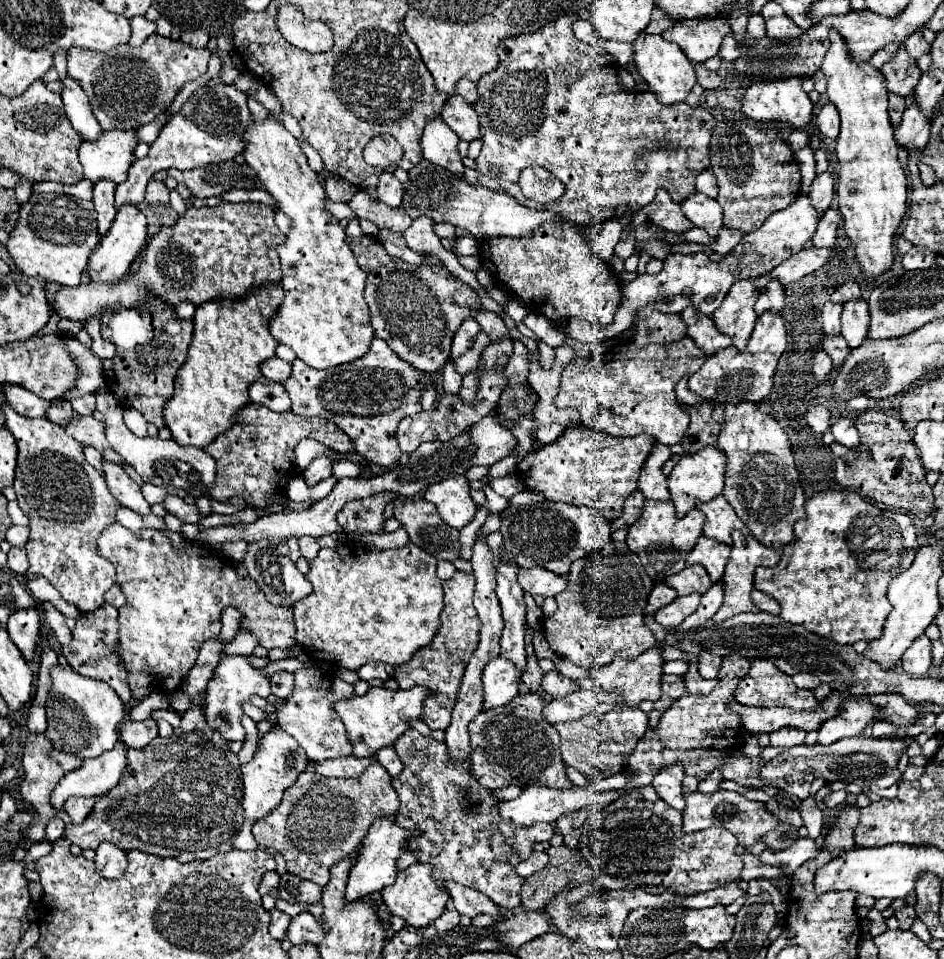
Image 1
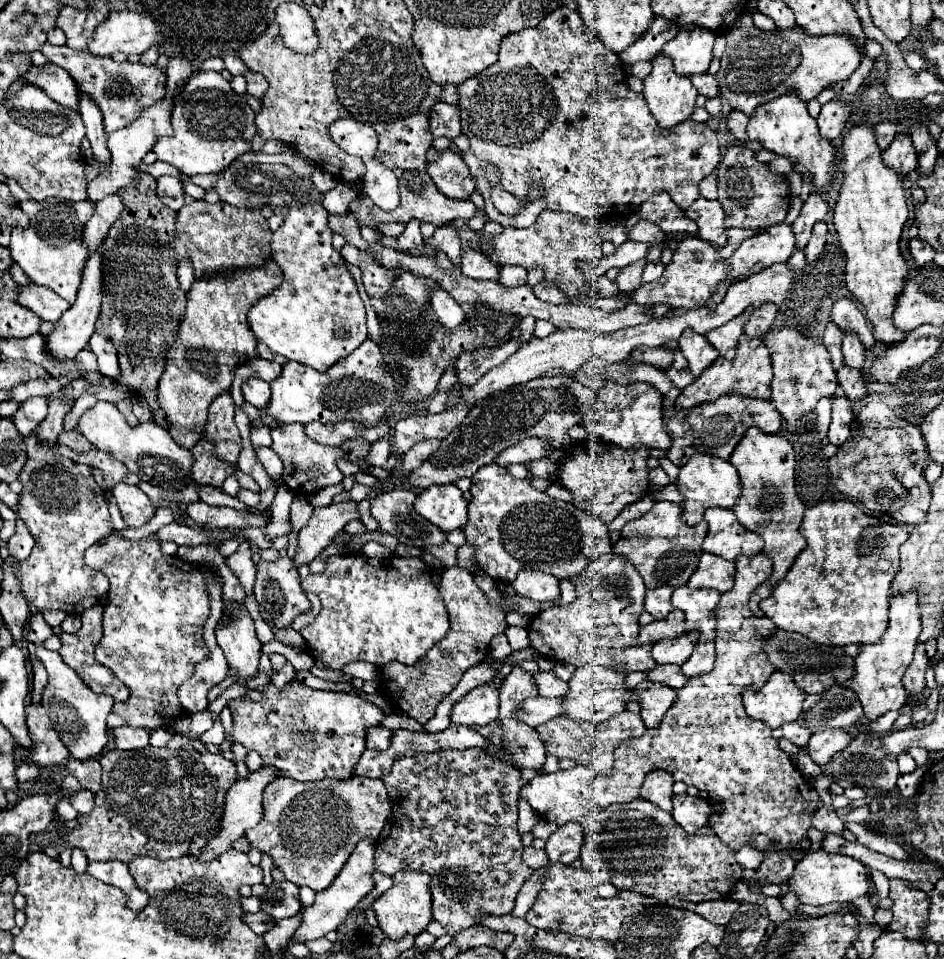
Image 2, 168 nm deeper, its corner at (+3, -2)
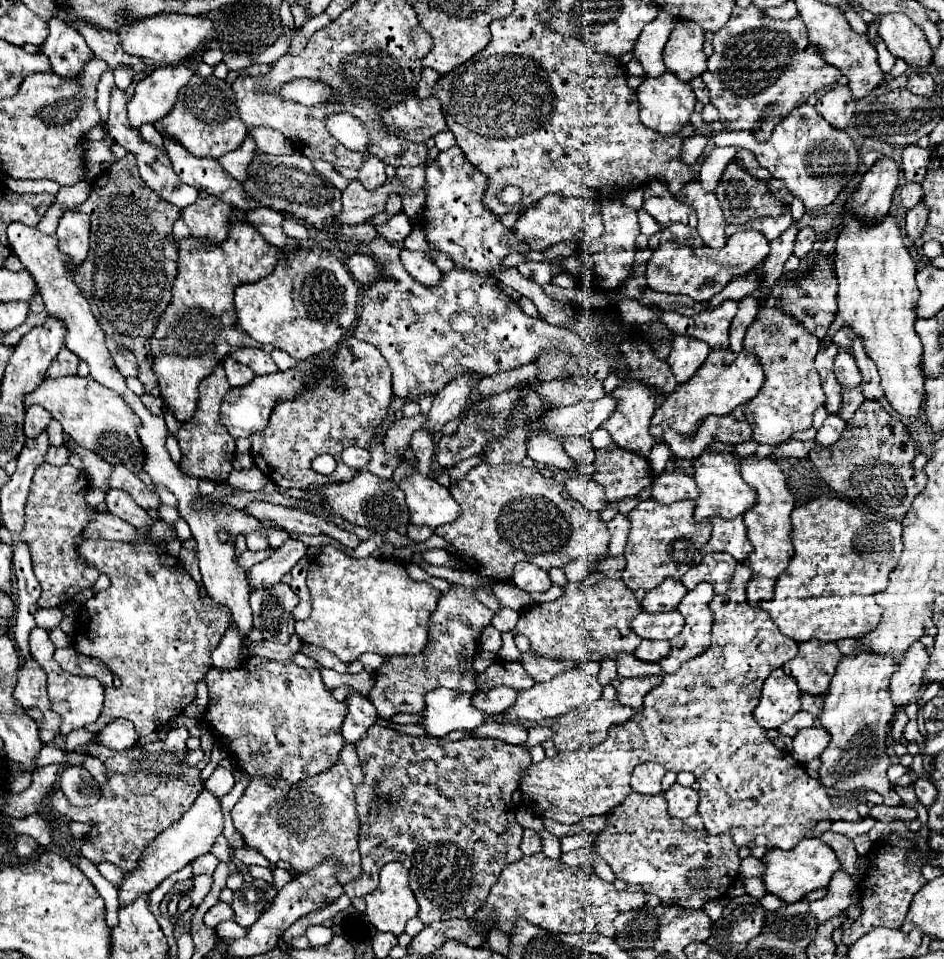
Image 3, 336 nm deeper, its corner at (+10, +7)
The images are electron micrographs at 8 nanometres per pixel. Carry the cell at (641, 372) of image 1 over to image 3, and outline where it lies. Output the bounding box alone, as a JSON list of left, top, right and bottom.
[601,383,655,457]

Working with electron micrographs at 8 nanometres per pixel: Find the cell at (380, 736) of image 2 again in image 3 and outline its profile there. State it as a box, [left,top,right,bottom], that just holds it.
[341,689,377,743]

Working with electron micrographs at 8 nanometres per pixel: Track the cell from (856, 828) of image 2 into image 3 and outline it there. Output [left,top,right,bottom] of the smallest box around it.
[519,563,866,849]

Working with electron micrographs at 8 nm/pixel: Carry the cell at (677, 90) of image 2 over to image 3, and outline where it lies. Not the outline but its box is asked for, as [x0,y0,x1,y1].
[637,73,695,135]

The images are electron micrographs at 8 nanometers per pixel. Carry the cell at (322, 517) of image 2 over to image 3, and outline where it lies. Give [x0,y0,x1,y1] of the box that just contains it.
[247,539,307,591]

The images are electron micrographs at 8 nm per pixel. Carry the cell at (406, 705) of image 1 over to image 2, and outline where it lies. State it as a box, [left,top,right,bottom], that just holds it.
[228,682,386,782]

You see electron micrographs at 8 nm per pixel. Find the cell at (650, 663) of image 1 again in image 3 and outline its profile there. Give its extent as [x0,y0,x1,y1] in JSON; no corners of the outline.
[491,667,601,723]

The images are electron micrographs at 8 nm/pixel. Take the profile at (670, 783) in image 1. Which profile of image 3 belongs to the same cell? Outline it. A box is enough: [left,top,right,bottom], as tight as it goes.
[631,763,665,795]

